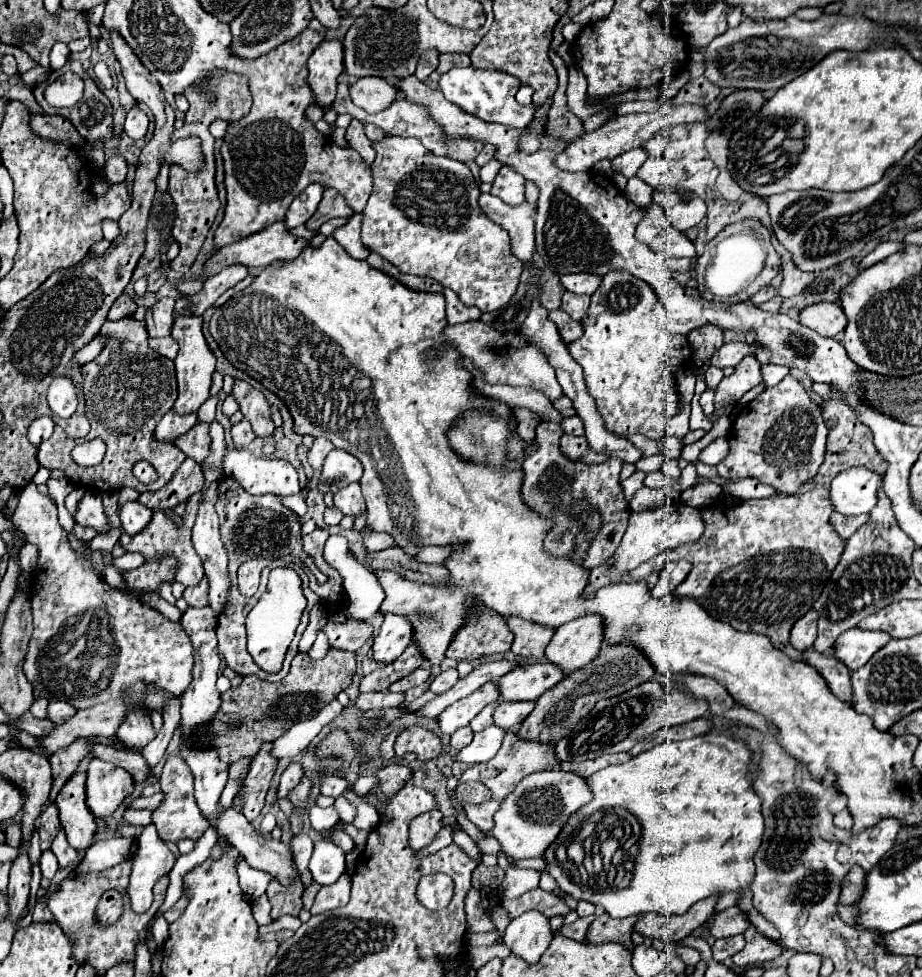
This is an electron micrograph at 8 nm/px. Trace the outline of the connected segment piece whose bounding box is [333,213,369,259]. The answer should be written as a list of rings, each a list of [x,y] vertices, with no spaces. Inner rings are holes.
[[[355,213],[353,217],[349,217],[349,223],[339,227],[333,237],[343,245],[343,249],[355,257],[355,259],[367,259],[369,257],[369,249],[361,243],[361,221],[363,215]]]

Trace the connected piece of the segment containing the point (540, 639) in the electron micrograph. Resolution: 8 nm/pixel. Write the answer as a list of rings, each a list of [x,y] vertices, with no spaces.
[[[521,617],[507,619],[509,629],[515,635],[515,641],[511,645],[511,651],[527,661],[545,661],[543,651],[549,645],[549,637],[553,637],[553,629],[541,627],[537,623],[529,623]]]

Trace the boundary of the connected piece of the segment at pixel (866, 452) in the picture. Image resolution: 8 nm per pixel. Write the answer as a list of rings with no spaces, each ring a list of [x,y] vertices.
[[[833,391],[833,399],[825,401],[821,407],[823,407],[823,419],[829,427],[827,455],[825,455],[825,463],[821,465],[821,471],[807,485],[829,487],[831,479],[849,467],[867,467],[867,469],[883,475],[885,461],[881,459],[881,455],[877,455],[877,449],[873,447],[871,431],[863,423],[857,423],[857,417],[853,415],[853,411],[849,411],[849,407],[845,407],[845,403],[841,403],[841,399],[837,399],[837,391]]]

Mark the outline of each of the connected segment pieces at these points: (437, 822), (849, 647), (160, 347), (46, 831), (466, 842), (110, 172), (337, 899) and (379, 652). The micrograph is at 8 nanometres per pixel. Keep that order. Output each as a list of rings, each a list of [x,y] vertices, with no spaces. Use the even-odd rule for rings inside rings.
[[[427,811],[427,813],[419,815],[415,821],[411,821],[409,845],[417,851],[427,847],[441,829],[441,817],[443,817],[441,811]]]
[[[849,629],[841,633],[835,641],[835,657],[845,663],[849,671],[855,671],[863,667],[871,655],[883,647],[889,641],[889,635],[883,631],[861,631],[861,629]]]
[[[161,337],[161,339],[149,339],[149,347],[157,351],[163,357],[175,359],[177,357],[177,343],[171,337]]]
[[[49,803],[37,819],[37,831],[41,835],[41,849],[47,851],[51,847],[51,841],[57,835],[59,829],[61,829],[61,823],[59,823],[59,817],[57,817],[57,805]]]
[[[455,831],[455,833],[453,833],[453,843],[455,843],[457,847],[461,847],[471,859],[475,857],[475,859],[479,861],[479,855],[481,855],[481,853],[479,853],[479,849],[473,845],[473,839],[471,839],[465,831]]]
[[[113,153],[107,157],[105,161],[105,175],[109,181],[123,181],[127,175],[127,161],[123,159],[123,155]]]
[[[343,873],[337,883],[321,887],[321,891],[317,893],[315,903],[311,907],[311,915],[319,915],[319,913],[325,913],[331,909],[343,907],[349,901],[350,891],[351,877],[347,873]]]
[[[385,615],[383,625],[371,637],[373,659],[379,663],[393,663],[401,651],[411,643],[411,627],[399,615]]]

